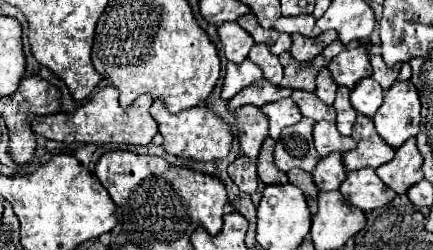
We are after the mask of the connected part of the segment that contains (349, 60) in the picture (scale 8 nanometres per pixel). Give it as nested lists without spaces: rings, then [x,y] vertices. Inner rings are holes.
[[[360,45],[356,49],[344,49],[340,55],[336,55],[336,59],[332,59],[328,69],[332,71],[332,77],[338,85],[352,89],[356,81],[372,75],[372,65],[366,45]]]

